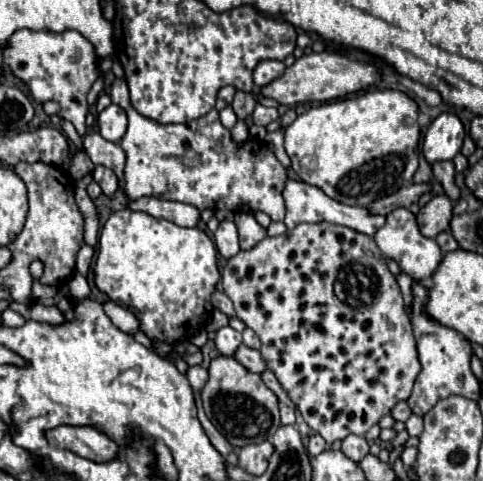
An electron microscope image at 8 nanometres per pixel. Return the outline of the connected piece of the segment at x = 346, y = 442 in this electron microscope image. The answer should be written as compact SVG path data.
M349 435L343 439L343 447L341 451L355 463L361 463L361 459L365 455L369 455L369 443L365 441L365 437L357 437L357 435Z

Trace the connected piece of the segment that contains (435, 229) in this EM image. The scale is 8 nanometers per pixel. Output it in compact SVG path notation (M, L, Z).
M445 195L433 197L425 207L421 207L417 215L419 231L425 237L437 237L439 233L447 231L451 223L451 209L453 209L453 203Z

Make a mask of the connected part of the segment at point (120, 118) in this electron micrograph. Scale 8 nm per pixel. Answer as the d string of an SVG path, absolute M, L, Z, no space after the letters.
M109 105L107 109L103 109L97 115L99 121L99 133L111 141L111 143L119 143L121 137L125 135L125 127L127 127L127 115L125 111L121 111L121 107L117 105Z

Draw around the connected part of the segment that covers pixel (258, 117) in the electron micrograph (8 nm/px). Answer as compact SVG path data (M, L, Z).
M257 103L255 111L253 111L253 123L255 123L255 125L267 127L267 125L269 125L271 121L275 121L275 119L279 119L279 111L277 111L275 107L263 107L263 105Z

